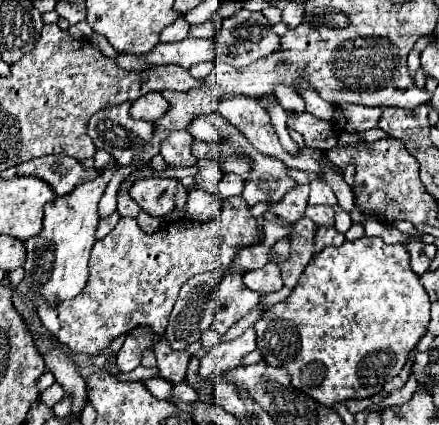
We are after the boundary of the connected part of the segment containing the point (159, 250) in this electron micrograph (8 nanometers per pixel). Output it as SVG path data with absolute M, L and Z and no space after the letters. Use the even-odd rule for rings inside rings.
M240 196L224 198L222 208L224 212L208 222L170 222L154 234L142 232L134 218L120 218L114 230L92 246L86 288L76 298L66 300L62 308L50 310L46 304L38 304L38 318L60 342L68 344L74 352L88 356L106 350L120 334L138 326L150 328L152 334L158 336L154 354L160 376L172 384L184 380L191 356L184 351L172 350L164 336L168 314L180 286L194 274L224 270L236 250L257 242L259 236L257 219L250 216L248 204Z

